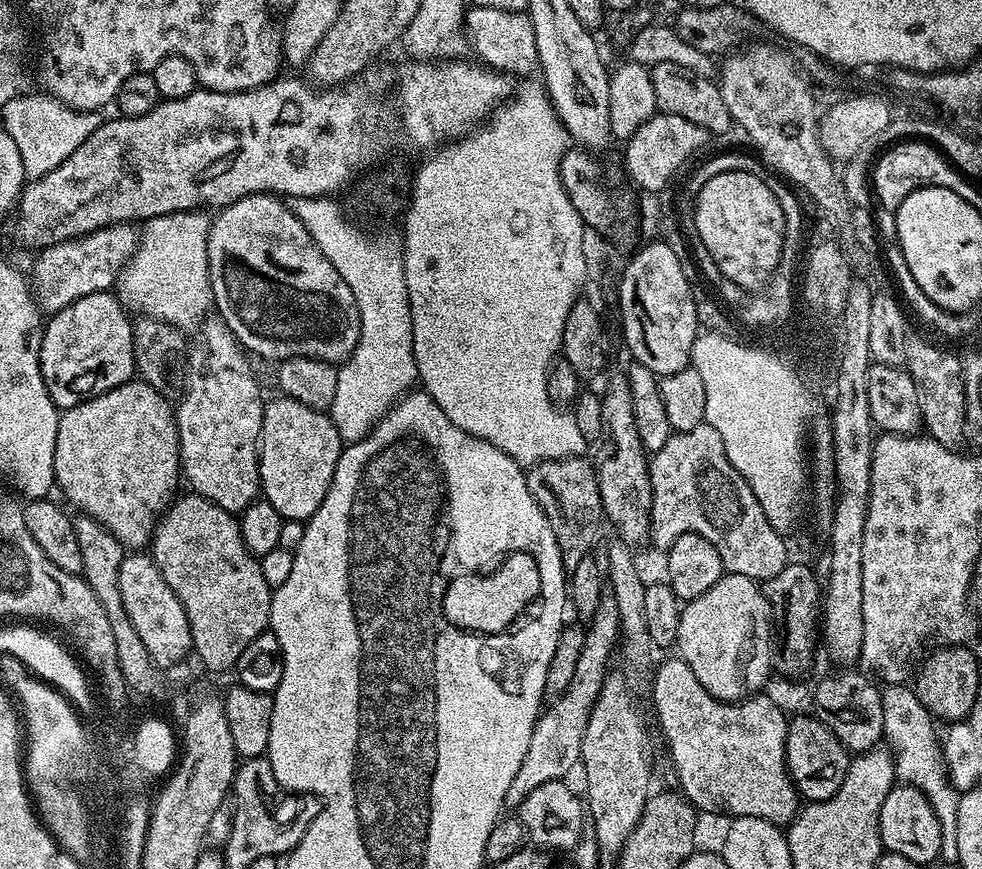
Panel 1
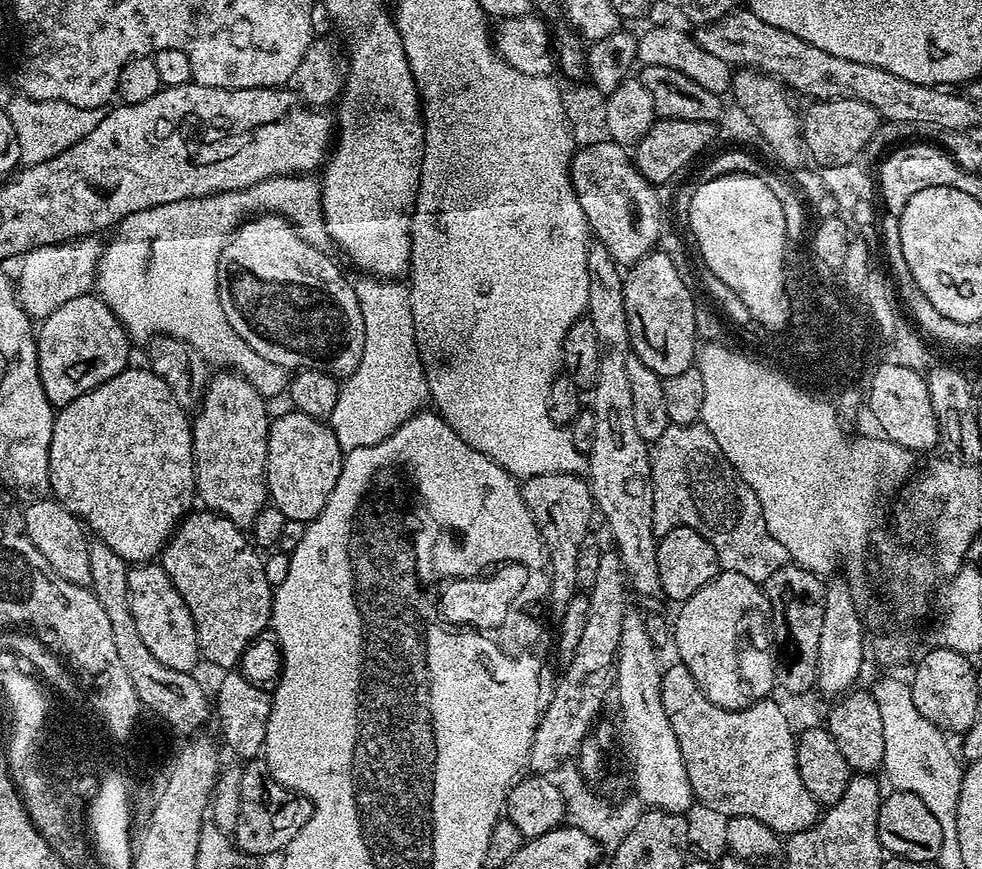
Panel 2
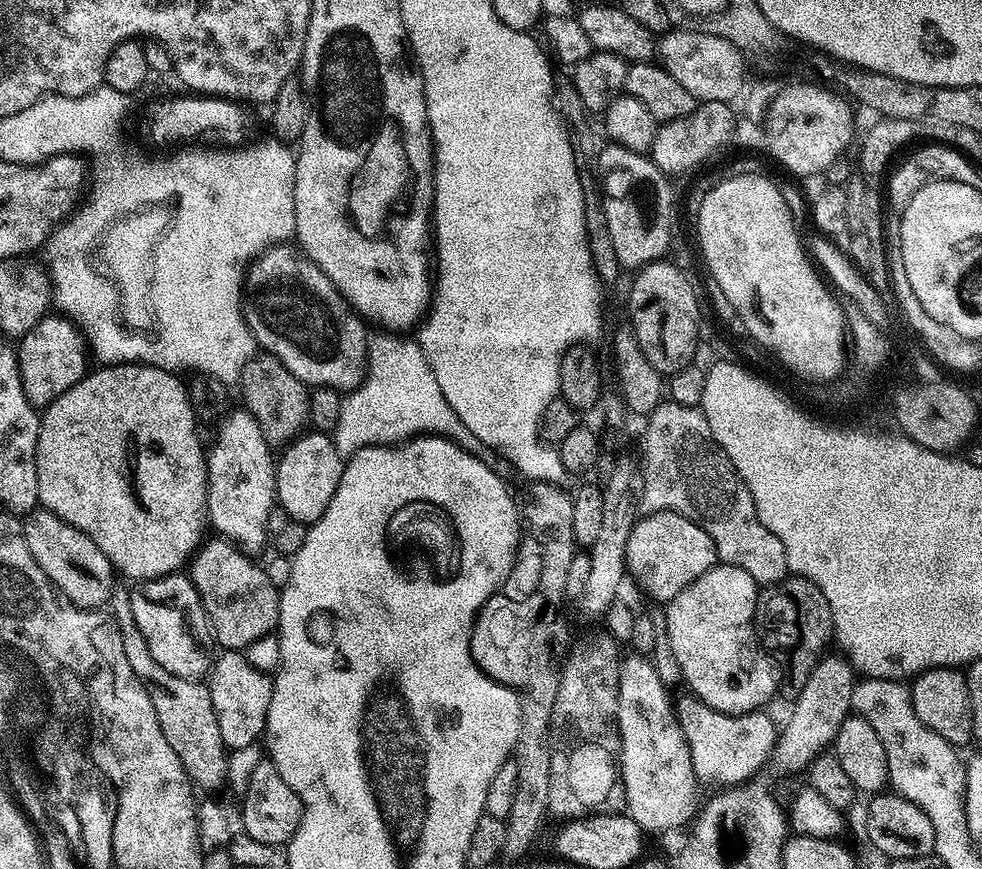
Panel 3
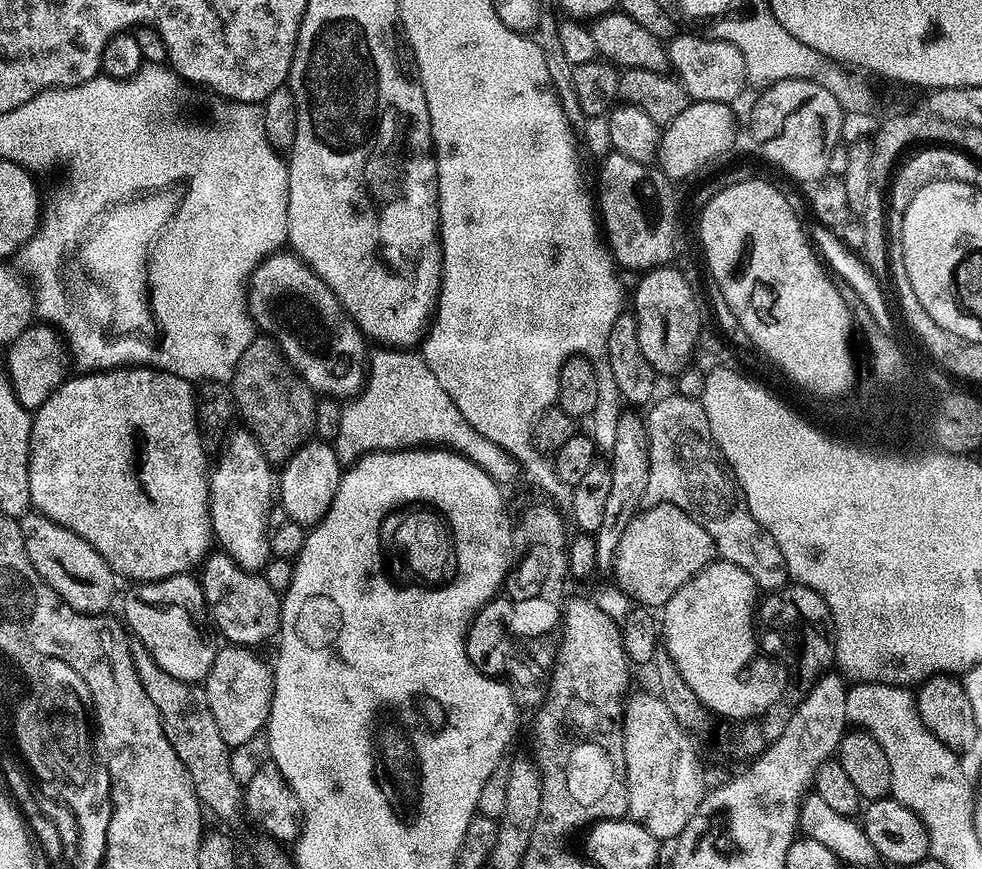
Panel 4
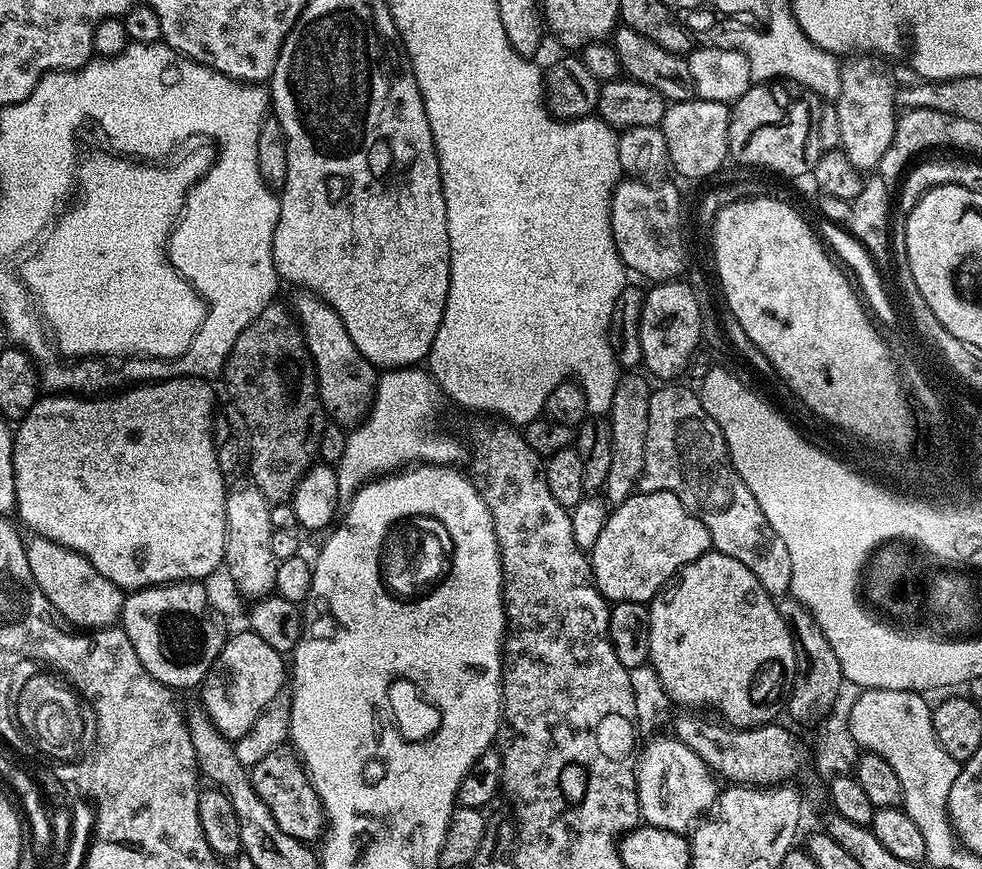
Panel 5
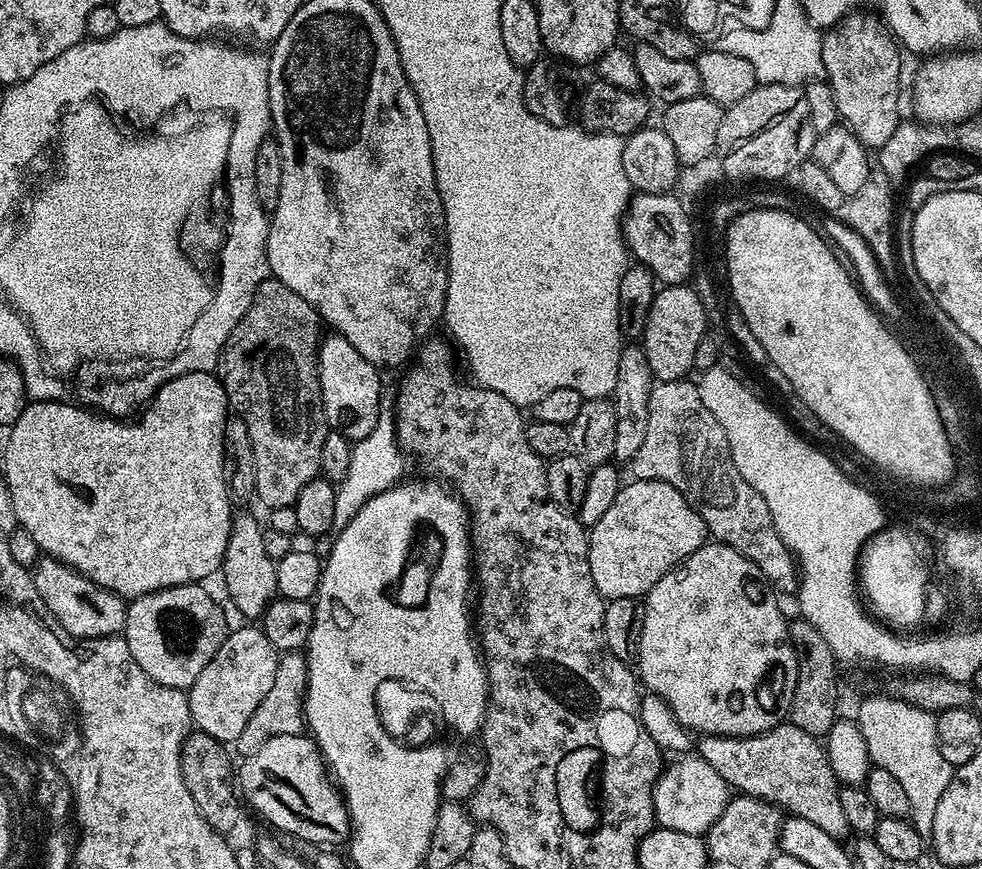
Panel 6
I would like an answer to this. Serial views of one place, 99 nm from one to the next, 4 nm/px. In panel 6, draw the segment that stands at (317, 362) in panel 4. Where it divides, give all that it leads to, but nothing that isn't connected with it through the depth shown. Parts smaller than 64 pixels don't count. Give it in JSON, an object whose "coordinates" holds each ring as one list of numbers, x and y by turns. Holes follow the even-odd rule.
{"coordinates":[[328,334,320,341,320,393,331,431,340,432,349,442,366,438,376,428,380,409,380,376,377,365,366,362,346,338]]}

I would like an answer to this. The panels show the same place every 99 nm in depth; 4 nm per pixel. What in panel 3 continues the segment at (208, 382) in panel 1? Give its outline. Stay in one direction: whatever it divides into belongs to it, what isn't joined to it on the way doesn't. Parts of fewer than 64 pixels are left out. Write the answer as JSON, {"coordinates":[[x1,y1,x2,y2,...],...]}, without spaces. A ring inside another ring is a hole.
{"coordinates":[[246,410,229,411,215,425,216,441,207,449,208,511,207,519,223,539,232,541,243,551,256,554,269,539,270,510,277,503,276,464,258,422]]}

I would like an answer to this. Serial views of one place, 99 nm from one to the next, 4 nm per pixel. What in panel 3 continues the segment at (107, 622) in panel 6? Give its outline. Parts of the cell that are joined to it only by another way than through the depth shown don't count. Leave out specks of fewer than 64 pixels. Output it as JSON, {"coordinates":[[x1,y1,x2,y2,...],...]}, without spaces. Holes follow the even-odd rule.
{"coordinates":[[33,510,23,517,22,527,24,541,30,546,30,554,34,554,34,562,42,566,42,574,50,578,50,582,70,602,74,602,80,608,100,610,107,605,112,593,114,581,114,569,111,562,74,526,62,522,52,512]]}

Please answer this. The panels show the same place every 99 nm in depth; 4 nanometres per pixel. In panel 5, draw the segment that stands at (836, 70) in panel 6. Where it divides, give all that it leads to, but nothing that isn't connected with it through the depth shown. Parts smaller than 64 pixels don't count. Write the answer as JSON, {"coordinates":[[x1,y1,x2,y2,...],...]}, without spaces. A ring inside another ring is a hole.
{"coordinates":[[876,58,849,59,841,67,842,90,840,97,834,101,841,126,839,147,860,174,871,173,878,166,882,154,886,154,886,146,890,146,890,138,894,138,898,119,894,84,888,81,880,64,881,61]]}

